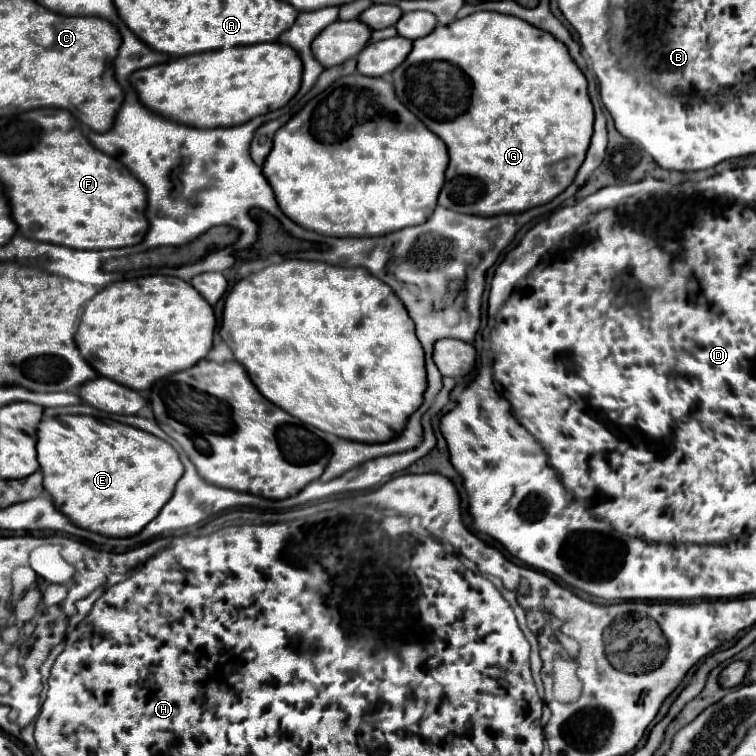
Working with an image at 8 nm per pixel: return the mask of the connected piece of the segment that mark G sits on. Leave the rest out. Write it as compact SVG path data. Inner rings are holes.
M475 12L467 18L455 20L445 26L437 26L431 34L413 40L413 50L405 58L401 66L393 70L393 84L397 98L431 130L435 132L449 148L449 168L447 168L447 180L439 194L439 204L443 208L463 212L463 214L477 214L477 216L497 216L497 214L509 214L509 212L523 212L529 208L535 208L539 204L551 202L555 196L559 196L575 178L579 166L583 164L585 152L591 142L593 134L593 104L587 94L587 80L583 72L577 68L577 64L567 54L567 48L555 40L551 34L545 34L543 30L531 26L529 22L519 20L517 16L507 16L499 12Z

